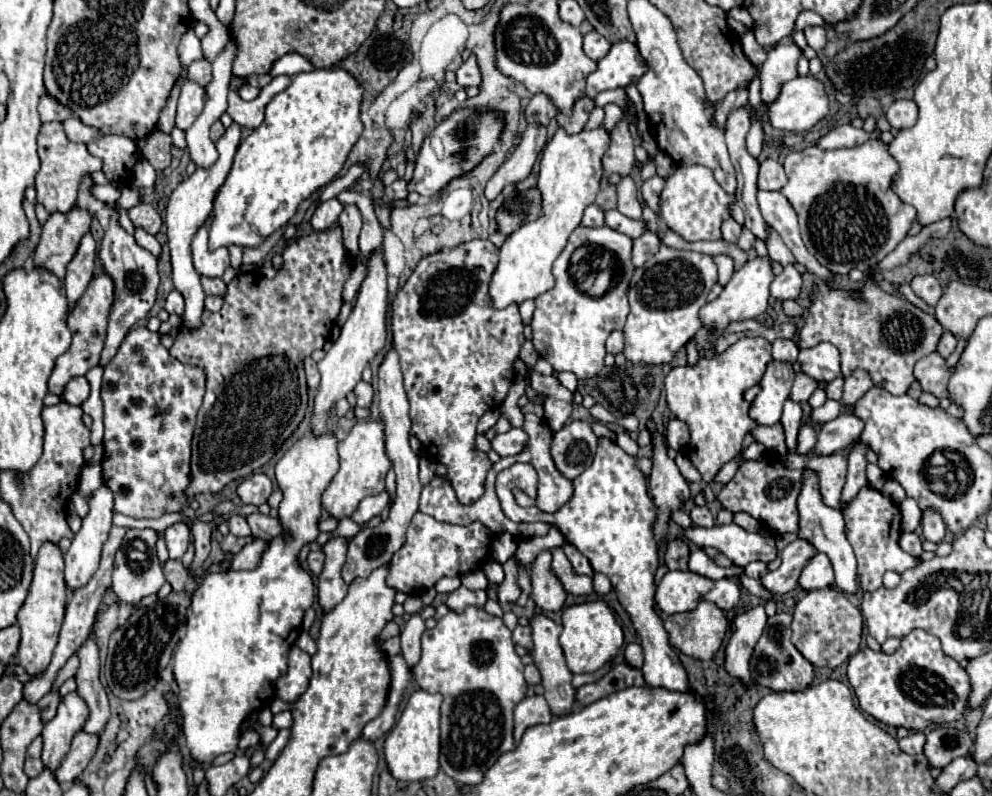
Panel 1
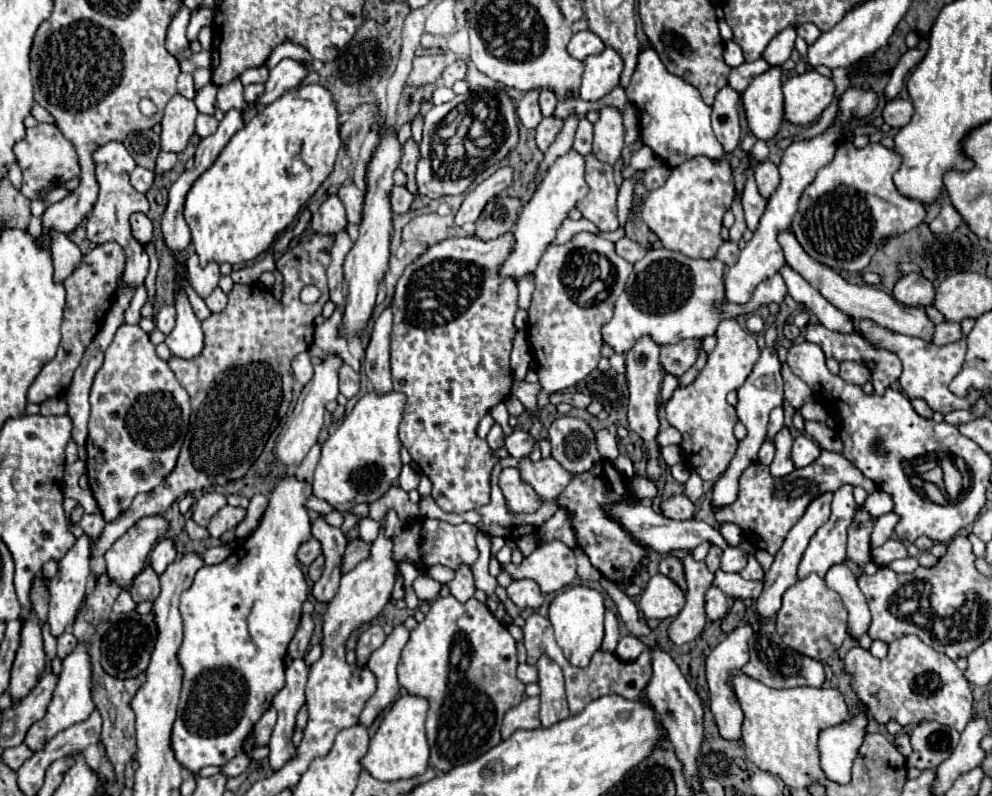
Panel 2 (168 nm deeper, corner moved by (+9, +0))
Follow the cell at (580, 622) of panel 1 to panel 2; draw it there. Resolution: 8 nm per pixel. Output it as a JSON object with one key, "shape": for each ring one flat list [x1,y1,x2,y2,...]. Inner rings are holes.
{"shape":[[572,586,560,592,550,604,550,622,554,626,554,636,564,652,564,658,578,668,586,668,592,654,600,650,604,640,604,600,602,594,588,586]]}

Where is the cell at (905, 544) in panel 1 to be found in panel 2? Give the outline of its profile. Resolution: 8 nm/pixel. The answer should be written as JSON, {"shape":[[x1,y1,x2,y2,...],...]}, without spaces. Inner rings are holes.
{"shape":[[890,538,882,546,872,550,872,560,878,566,884,566,884,564,896,560,896,558,906,558,906,556,908,556,908,550,906,550,904,542,900,542,898,538]]}

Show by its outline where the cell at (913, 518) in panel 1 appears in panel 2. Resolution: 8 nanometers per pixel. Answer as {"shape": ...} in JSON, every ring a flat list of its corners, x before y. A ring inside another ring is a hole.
{"shape":[[892,512,878,518,878,522,874,526,874,532,872,532,872,548,884,544,894,534,894,528,896,528,898,520,900,518,896,518,896,514,892,514]]}

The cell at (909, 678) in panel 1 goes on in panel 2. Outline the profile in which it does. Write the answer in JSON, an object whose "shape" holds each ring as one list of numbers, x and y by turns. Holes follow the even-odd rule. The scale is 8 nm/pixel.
{"shape":[[908,634,904,638,890,642,888,656,882,660,874,658,862,646,850,648,850,652,844,658,844,670,852,676,854,694,858,696,860,702,864,702,864,706,868,706,868,714,878,724,888,724,890,720,896,720,900,726,910,726,910,724,936,720,944,726,952,726,958,732,962,732,972,718,972,692,970,692,970,684,964,678,962,670,958,670,958,666,946,654,932,650,914,634]]}

